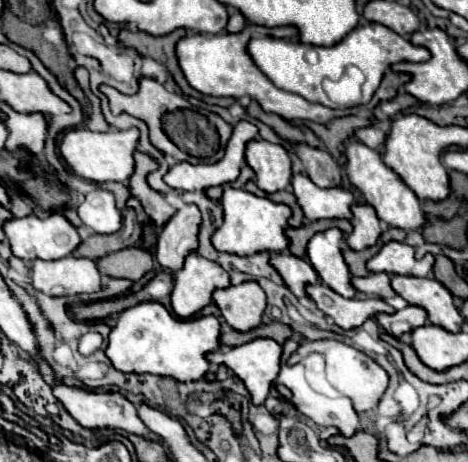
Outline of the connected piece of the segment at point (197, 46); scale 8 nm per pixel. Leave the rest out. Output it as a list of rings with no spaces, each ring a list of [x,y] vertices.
[[[246,25],[240,33],[218,33],[218,35],[188,35],[184,39],[180,39],[180,43],[176,43],[176,57],[180,63],[180,69],[186,77],[186,81],[190,83],[190,87],[194,87],[196,91],[204,93],[204,95],[214,95],[214,97],[242,97],[248,95],[252,99],[256,99],[260,103],[260,107],[268,113],[276,113],[280,117],[284,117],[286,121],[292,119],[308,119],[308,121],[318,121],[318,123],[326,123],[332,117],[340,117],[340,115],[350,115],[350,113],[358,113],[360,109],[372,109],[374,105],[378,105],[384,99],[392,99],[398,91],[400,85],[404,85],[408,81],[408,75],[400,75],[394,71],[386,71],[380,87],[376,89],[372,101],[368,105],[360,105],[360,107],[352,107],[352,109],[328,109],[320,103],[312,103],[306,101],[304,97],[296,95],[296,93],[288,93],[284,89],[278,89],[250,59],[250,55],[246,53],[246,43],[254,37],[254,35],[270,35],[270,37],[278,37],[278,39],[296,39],[298,31],[296,27],[262,27],[262,25]]]

